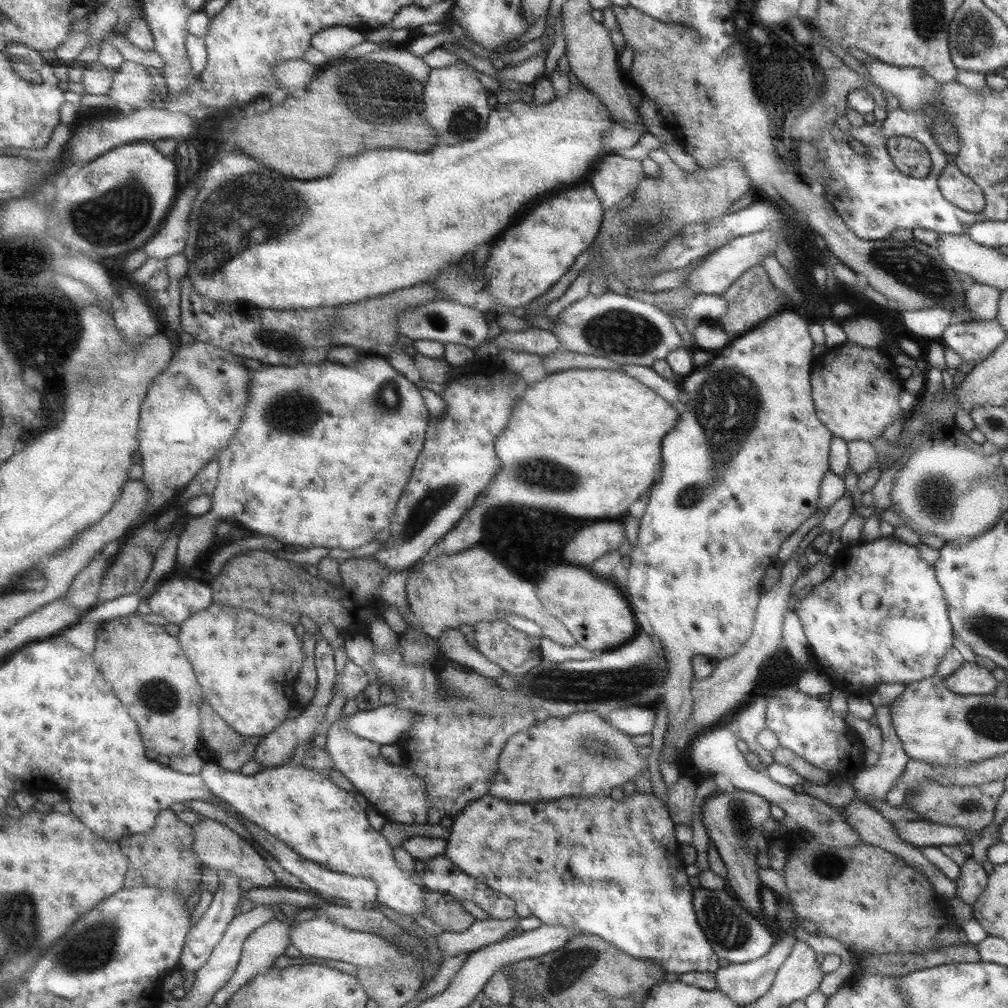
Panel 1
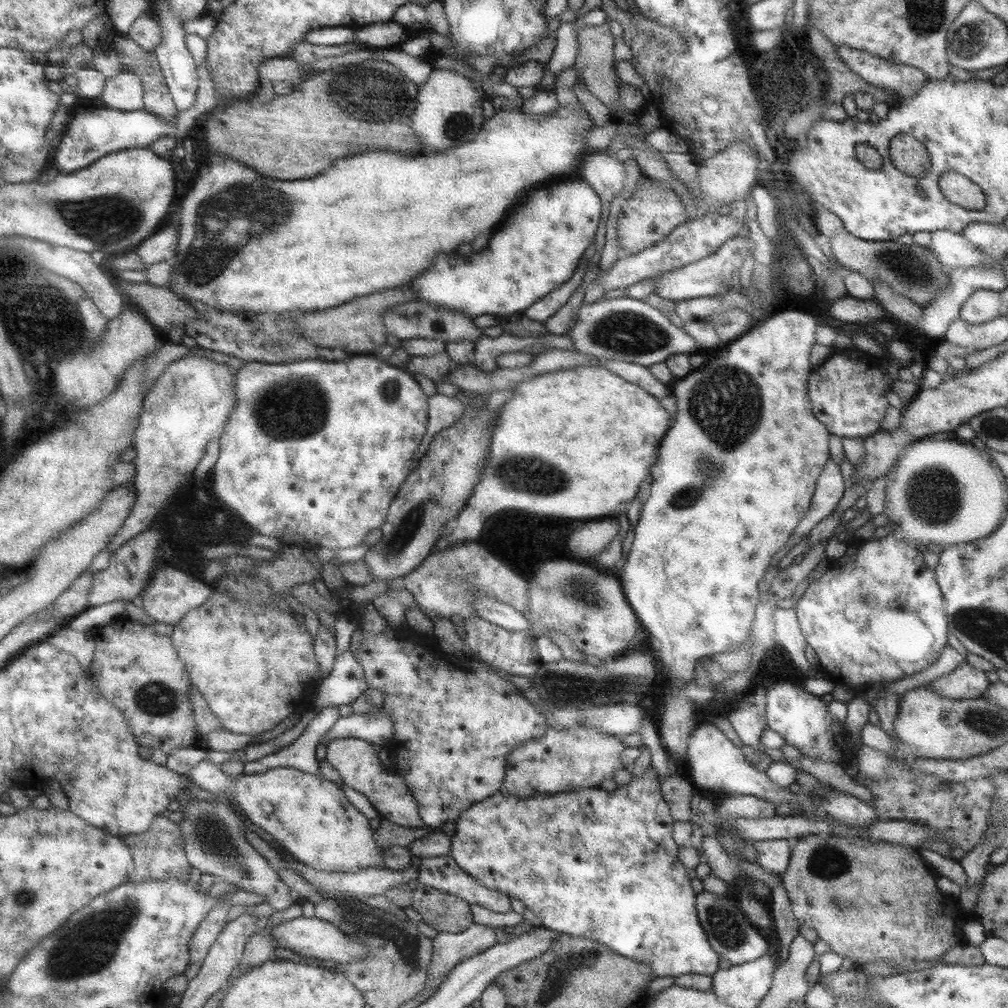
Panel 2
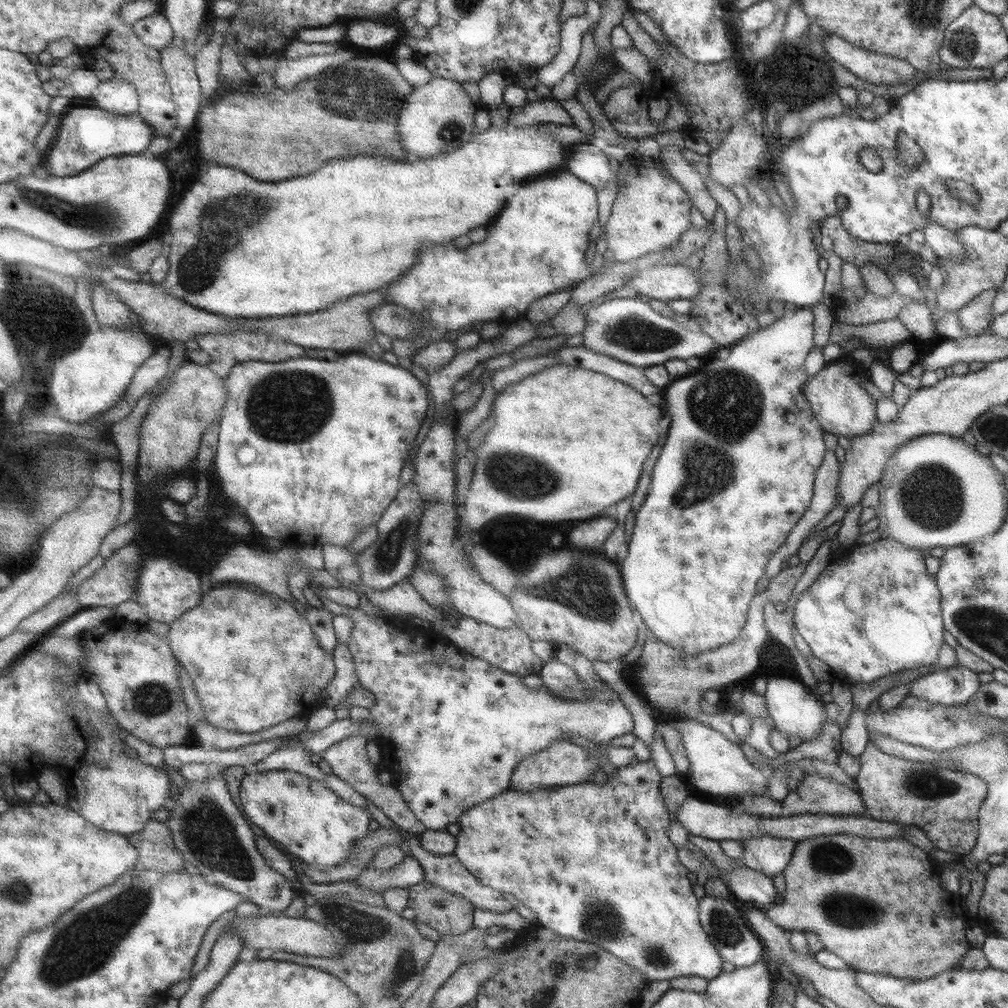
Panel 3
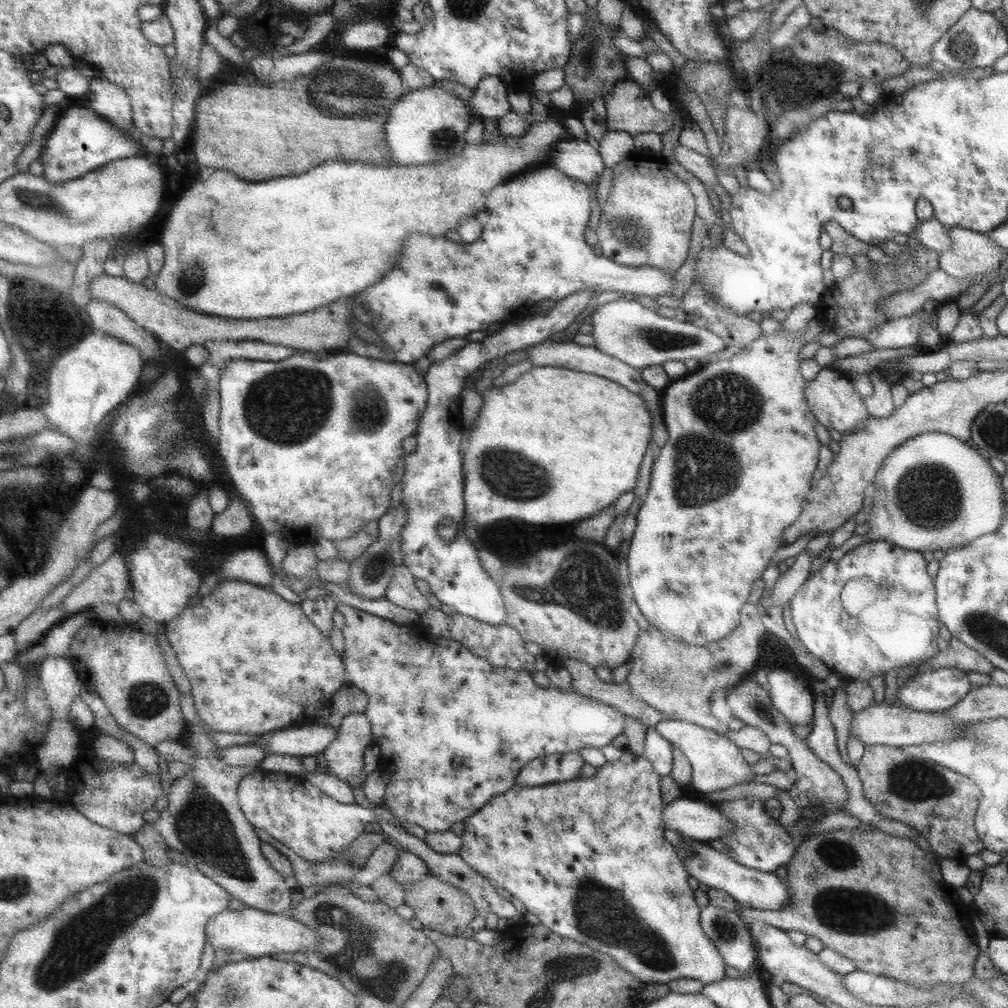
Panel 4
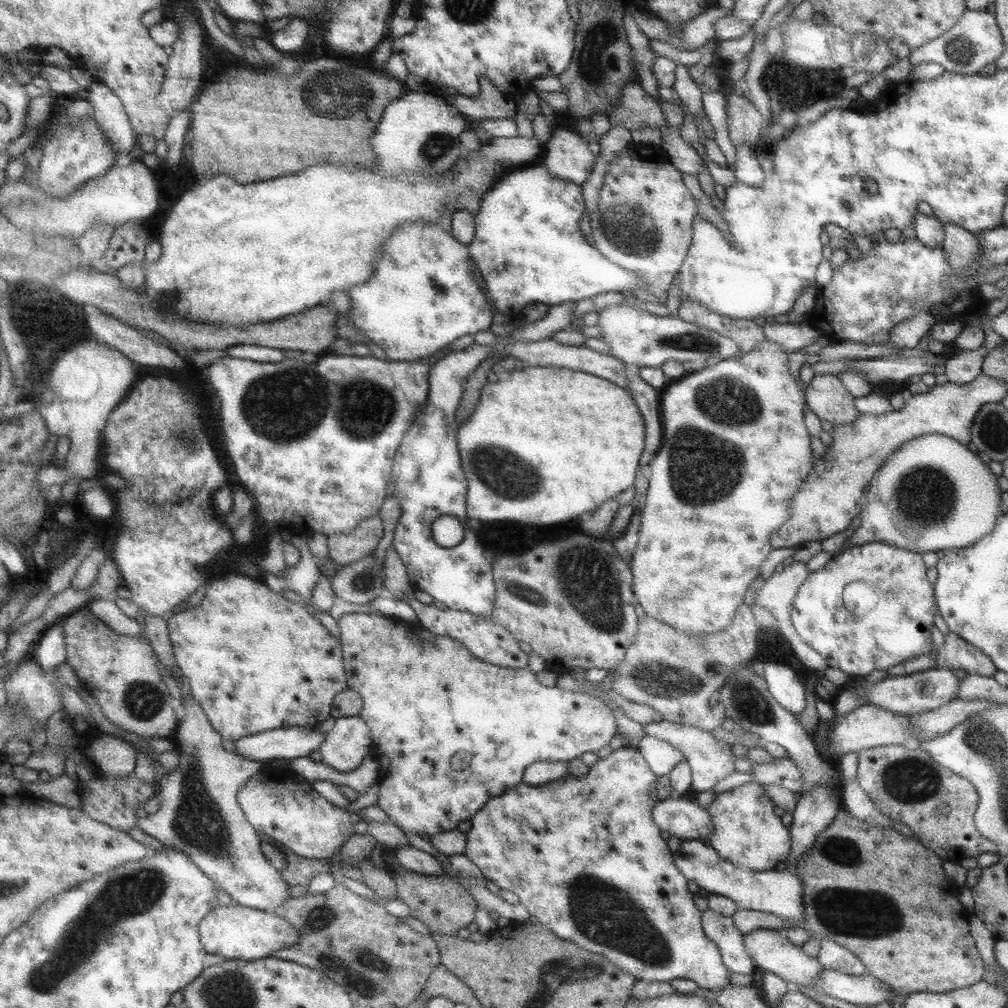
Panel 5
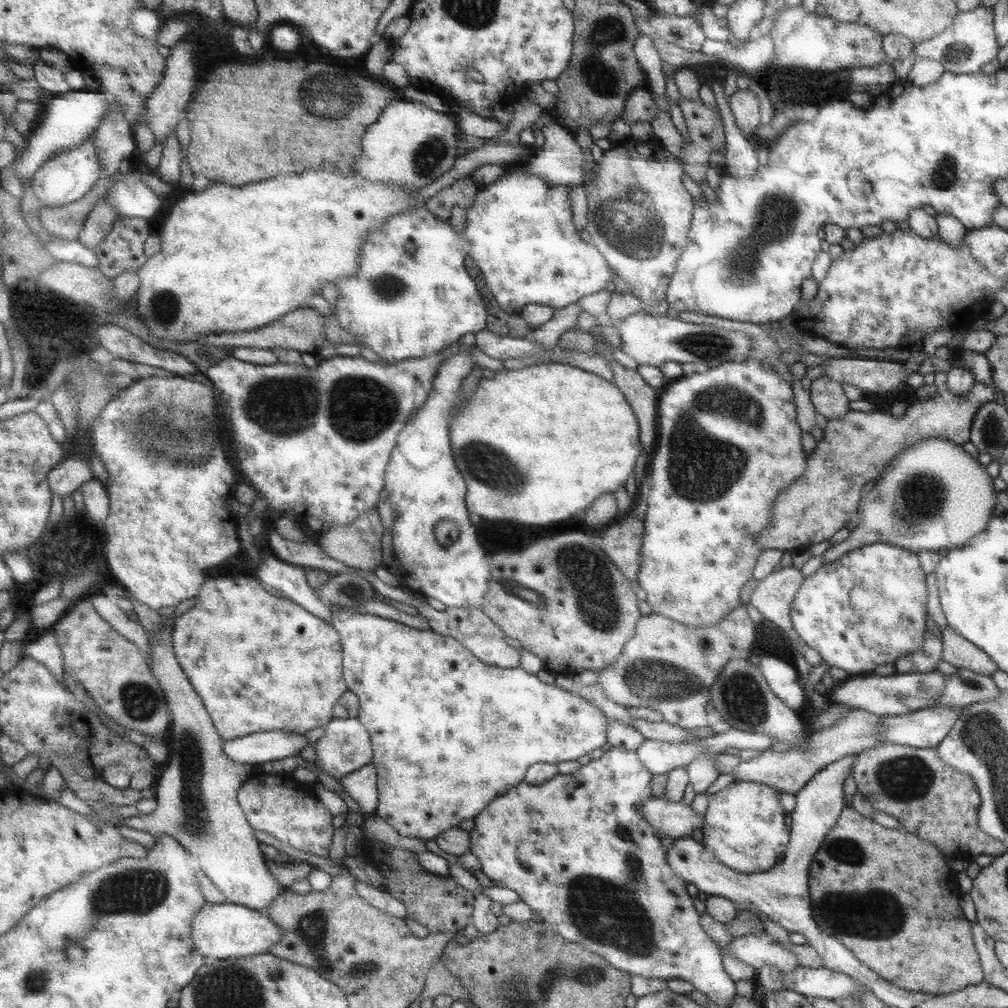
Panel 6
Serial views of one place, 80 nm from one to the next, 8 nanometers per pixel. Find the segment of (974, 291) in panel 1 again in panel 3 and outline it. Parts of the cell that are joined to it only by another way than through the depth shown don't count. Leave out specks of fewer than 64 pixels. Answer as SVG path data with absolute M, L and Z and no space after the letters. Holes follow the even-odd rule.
M994 289L985 290L958 310L960 326L967 337L981 335L988 329L988 324L992 322L992 302L996 292Z

